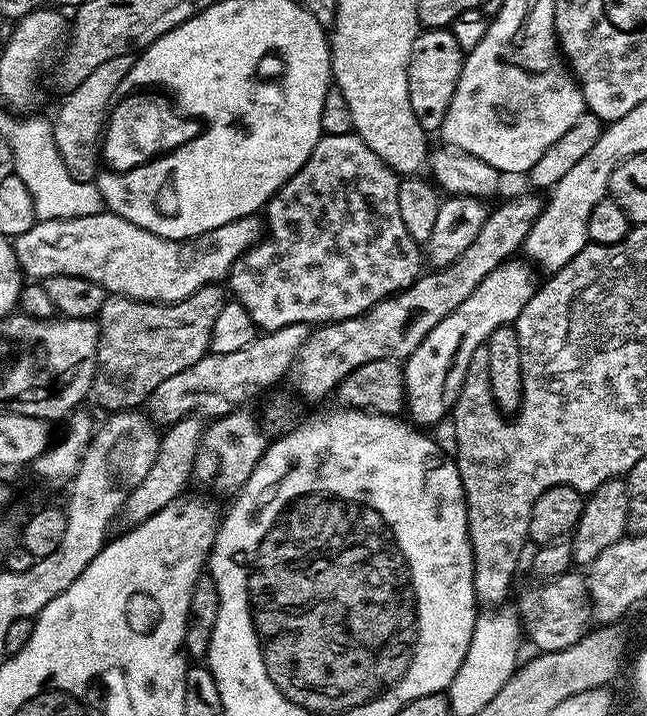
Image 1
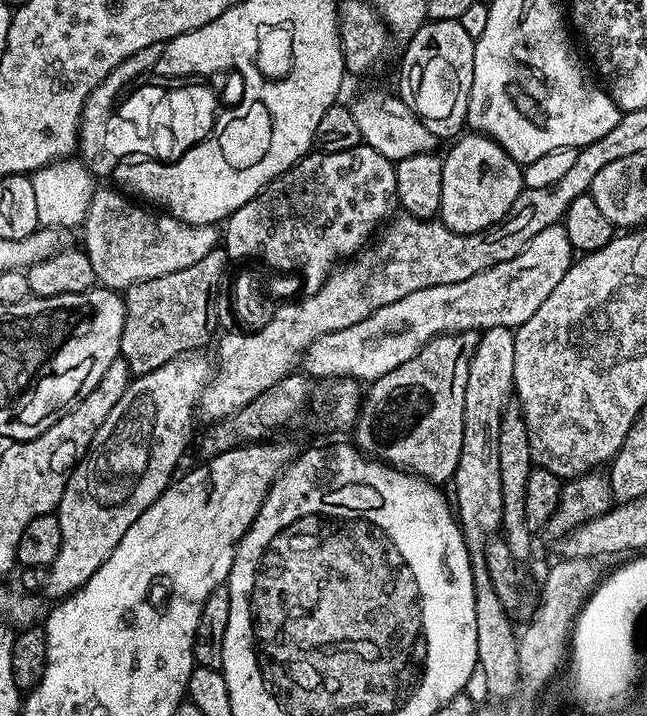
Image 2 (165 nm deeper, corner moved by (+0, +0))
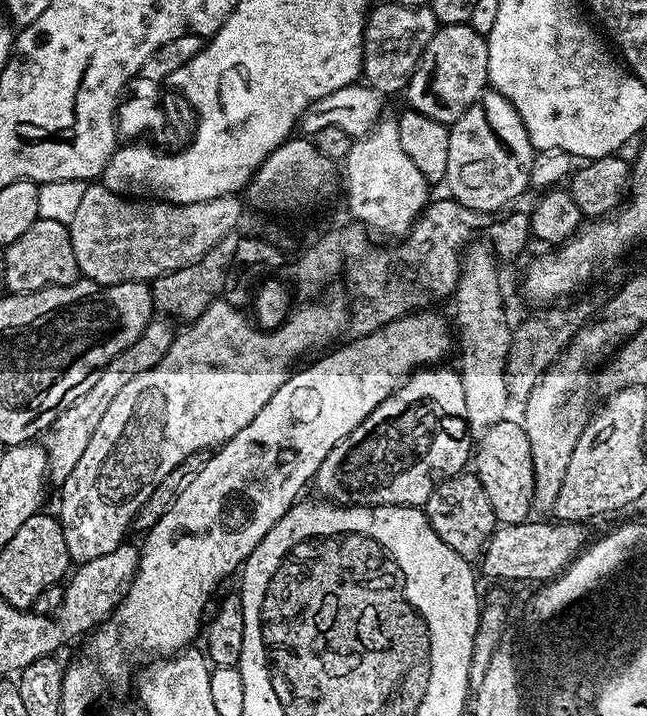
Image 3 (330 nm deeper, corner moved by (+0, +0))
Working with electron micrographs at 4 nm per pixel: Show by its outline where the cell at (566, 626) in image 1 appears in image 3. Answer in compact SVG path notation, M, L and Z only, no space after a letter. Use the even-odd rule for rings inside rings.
M465 470L457 476L446 477L441 484L433 487L430 498L422 507L442 542L449 544L463 560L476 562L481 559L484 545L496 531L498 521L494 506L490 506L490 498L486 498L486 490L482 490L482 482L475 474Z

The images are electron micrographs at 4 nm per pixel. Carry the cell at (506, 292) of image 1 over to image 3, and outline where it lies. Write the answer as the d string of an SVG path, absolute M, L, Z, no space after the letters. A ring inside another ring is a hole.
M455 367L439 368L413 372L400 387L393 390L390 398L386 398L386 402L382 402L377 406L355 430L350 434L346 434L346 438L342 438L342 442L338 442L338 446L334 446L334 450L330 450L330 454L326 454L322 466L314 477L314 488L316 484L317 490L324 495L321 497L325 501L345 506L350 504L401 504L407 508L414 508L422 506L428 501L435 485L441 484L448 476L457 476L458 473L469 467L470 440L468 444L468 432L470 433L470 425L466 419L466 394L462 390L462 378Z

